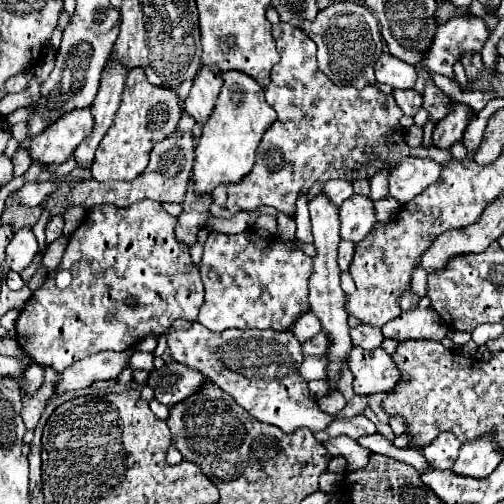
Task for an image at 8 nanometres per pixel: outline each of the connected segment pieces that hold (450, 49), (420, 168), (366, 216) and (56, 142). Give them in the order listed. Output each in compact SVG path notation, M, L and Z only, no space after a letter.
M454 16L438 28L434 44L424 56L424 68L453 79L454 62L458 62L464 52L480 52L488 36L490 30L480 16Z
M404 158L390 174L390 196L398 204L408 204L440 176L442 166L430 158Z
M352 196L340 208L340 236L342 240L360 242L374 226L374 202L366 196Z
M90 108L68 112L30 142L28 154L42 166L58 166L72 156L86 136L90 136L92 126L94 118Z

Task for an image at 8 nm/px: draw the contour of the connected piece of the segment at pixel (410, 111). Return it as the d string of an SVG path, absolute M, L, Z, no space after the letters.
M394 90L392 96L406 116L414 116L422 108L422 96L416 90Z

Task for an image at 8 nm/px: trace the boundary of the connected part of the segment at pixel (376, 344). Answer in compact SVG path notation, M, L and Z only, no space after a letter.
M360 324L358 328L352 328L350 336L354 340L354 346L360 346L364 350L380 348L380 344L384 340L384 334L382 334L380 328L376 328L376 326L364 326L364 324Z

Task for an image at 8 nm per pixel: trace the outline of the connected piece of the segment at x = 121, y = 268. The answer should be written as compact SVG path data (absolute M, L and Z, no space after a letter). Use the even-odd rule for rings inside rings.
M152 200L136 202L128 208L116 208L110 204L92 208L86 214L84 222L70 236L70 242L58 266L70 270L70 288L58 290L54 284L54 274L48 274L44 286L32 294L16 320L16 340L22 350L36 364L52 366L56 372L62 372L70 364L96 352L130 350L148 334L158 336L168 332L172 322L178 318L196 320L204 300L202 278L198 266L194 266L190 260L190 248L174 238L174 226L176 218L166 214L162 206ZM128 296L134 296L138 300L136 308L130 308L126 304Z

